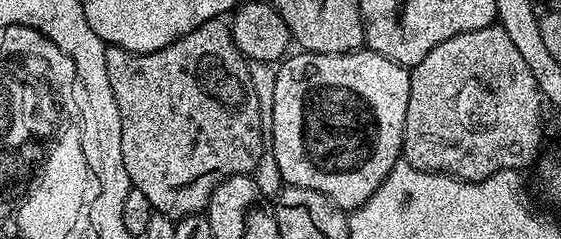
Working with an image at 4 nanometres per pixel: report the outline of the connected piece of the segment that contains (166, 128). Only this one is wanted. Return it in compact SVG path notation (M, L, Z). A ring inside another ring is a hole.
M218 18L203 22L183 38L154 52L128 52L112 46L105 49L107 78L111 82L111 90L115 94L115 102L119 106L119 118L123 122L123 166L127 166L127 174L131 178L133 186L143 190L143 194L146 196L147 202L151 202L153 210L167 214L174 222L182 220L185 216L204 213L208 209L211 194L227 178L256 173L263 149L267 144L261 126L259 100L255 96L255 87L251 84L250 61L246 60L237 49L230 25L226 21L224 24L223 21L224 19Z

